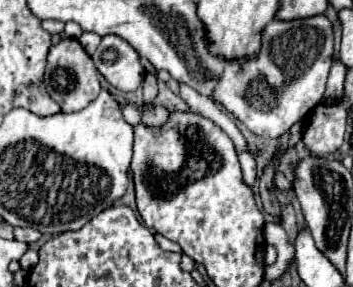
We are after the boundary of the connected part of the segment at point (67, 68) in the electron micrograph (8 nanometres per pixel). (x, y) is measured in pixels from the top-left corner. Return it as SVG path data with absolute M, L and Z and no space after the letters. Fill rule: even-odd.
M63 38L59 44L53 44L49 48L47 68L45 68L45 86L49 96L61 106L61 112L79 112L91 100L97 98L101 90L97 68L77 38Z

